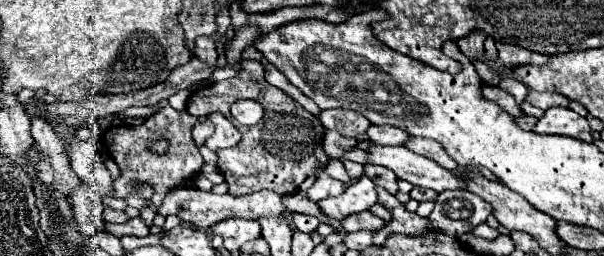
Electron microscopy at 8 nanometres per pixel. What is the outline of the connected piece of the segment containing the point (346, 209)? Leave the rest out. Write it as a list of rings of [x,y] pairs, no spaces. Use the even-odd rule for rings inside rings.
[[[362,175],[342,195],[326,197],[326,199],[318,201],[318,207],[326,217],[342,221],[348,215],[368,211],[376,203],[376,189],[374,187],[376,185],[366,175]]]

